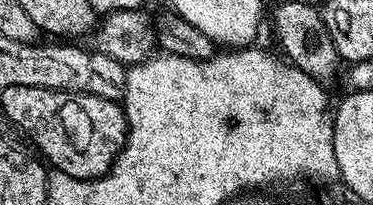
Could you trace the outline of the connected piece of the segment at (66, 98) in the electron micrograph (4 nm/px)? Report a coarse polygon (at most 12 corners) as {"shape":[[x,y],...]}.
{"shape":[[55,91],[18,128],[54,170],[97,179],[129,140],[124,108]]}

